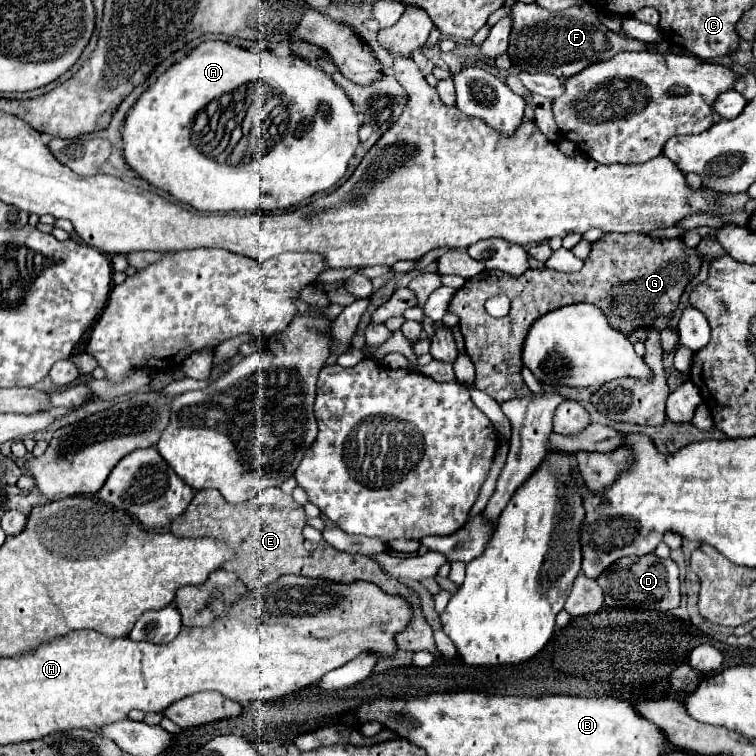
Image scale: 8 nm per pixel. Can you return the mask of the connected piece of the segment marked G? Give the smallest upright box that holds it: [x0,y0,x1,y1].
[448,234,702,404]

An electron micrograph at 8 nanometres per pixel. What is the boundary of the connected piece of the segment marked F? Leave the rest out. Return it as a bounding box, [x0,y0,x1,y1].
[508,2,672,78]

